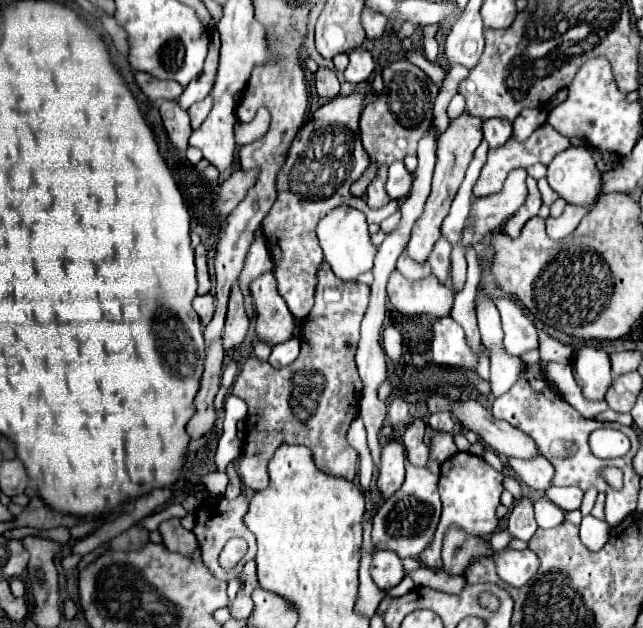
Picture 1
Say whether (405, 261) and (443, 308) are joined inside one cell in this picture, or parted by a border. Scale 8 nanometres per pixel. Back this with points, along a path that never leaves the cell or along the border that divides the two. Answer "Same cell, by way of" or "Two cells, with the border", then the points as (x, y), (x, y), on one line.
Two cells, with the border (396, 269), (399, 272), (401, 272), (401, 274), (404, 274), (408, 279), (411, 280), (423, 279), (424, 277), (429, 277), (432, 274)

